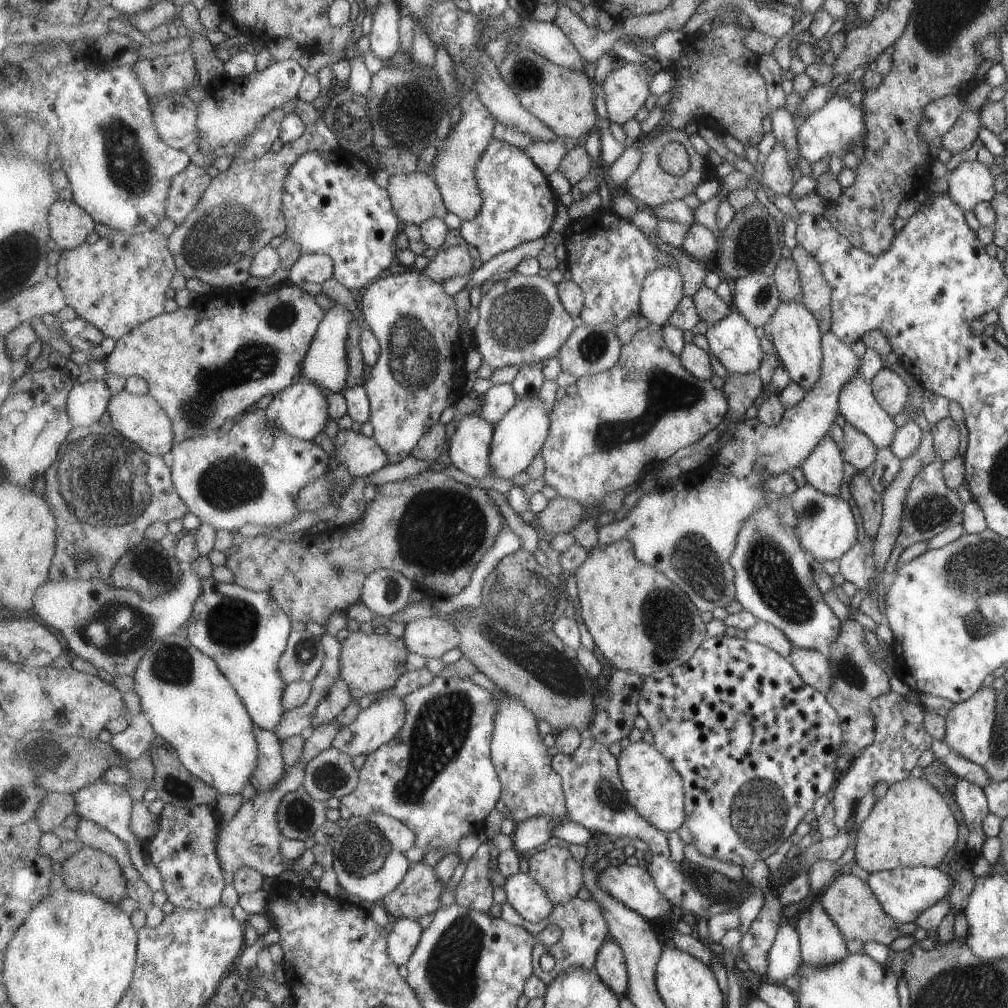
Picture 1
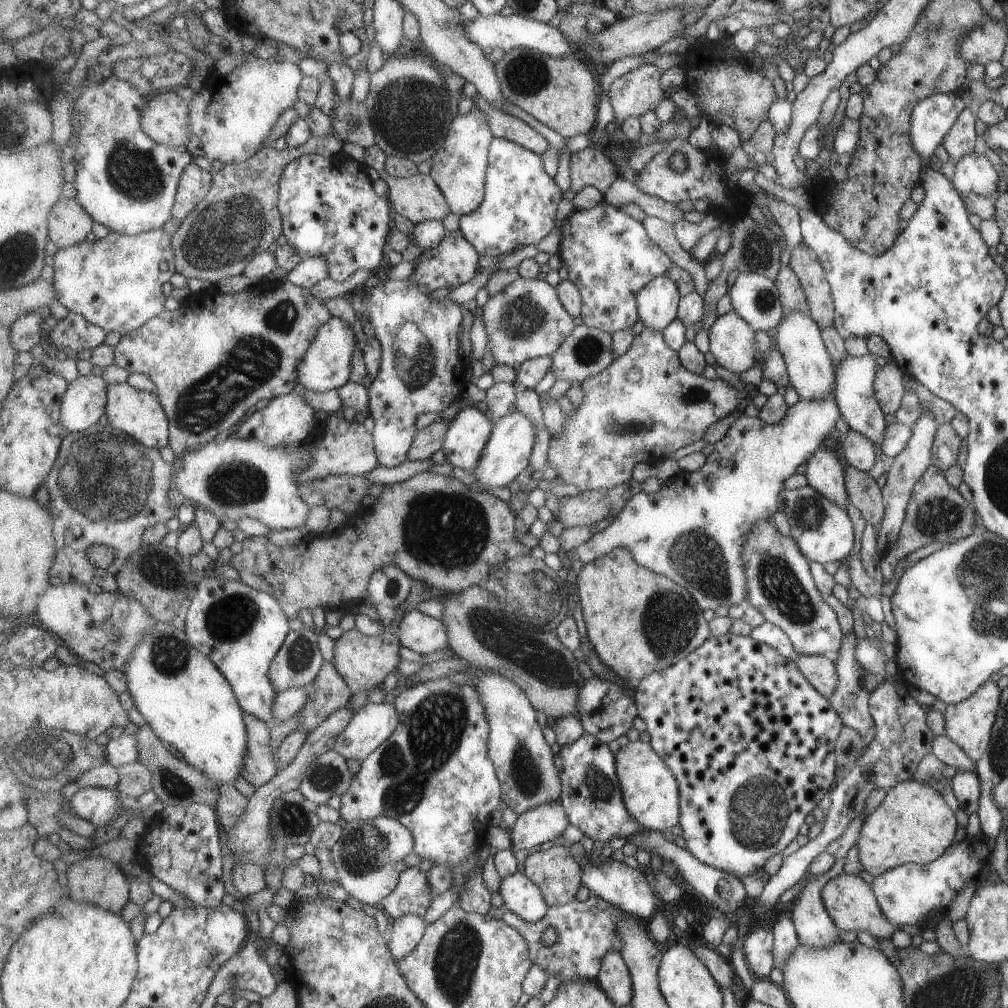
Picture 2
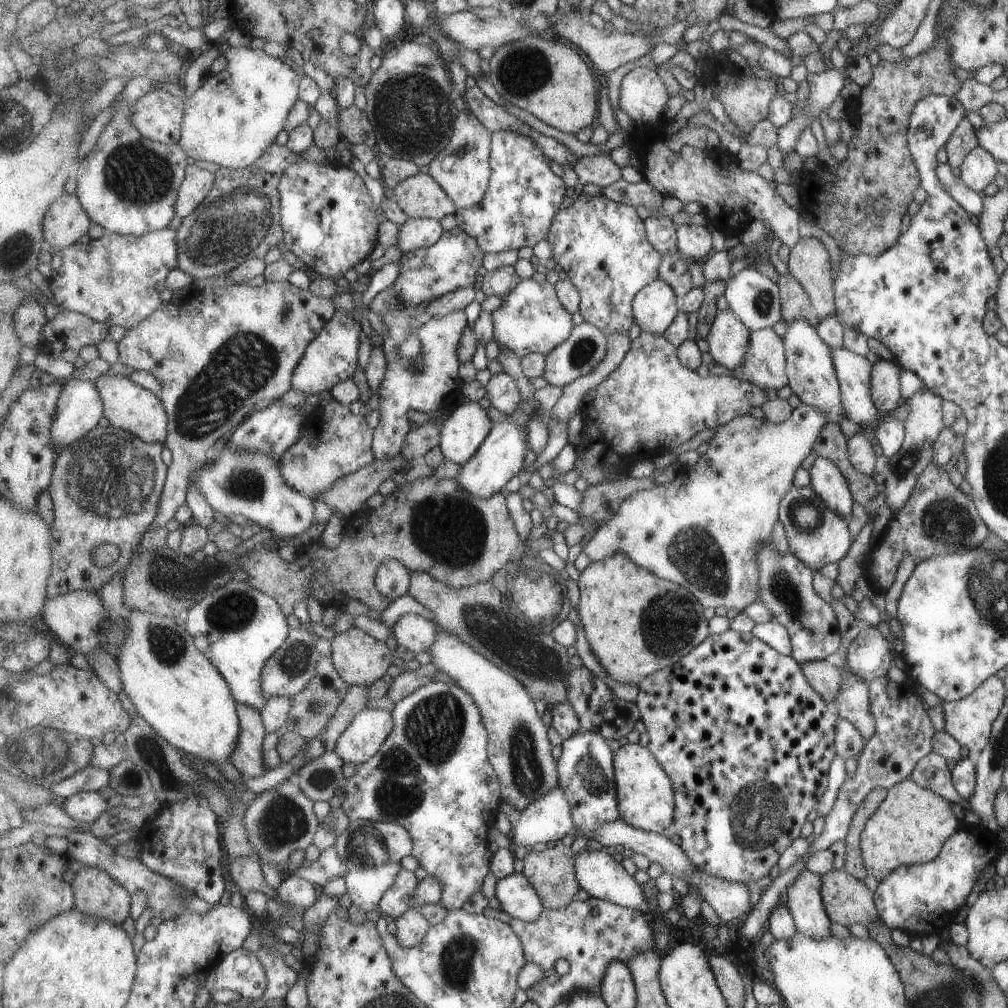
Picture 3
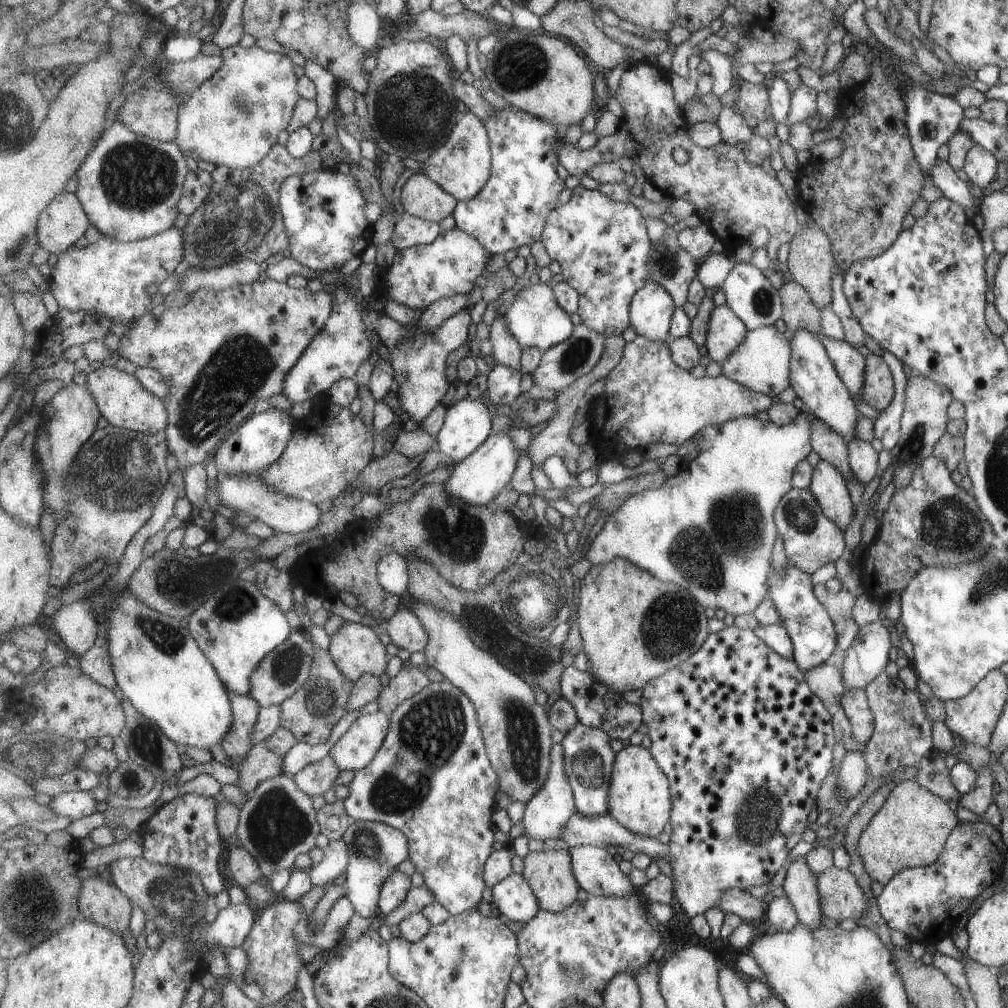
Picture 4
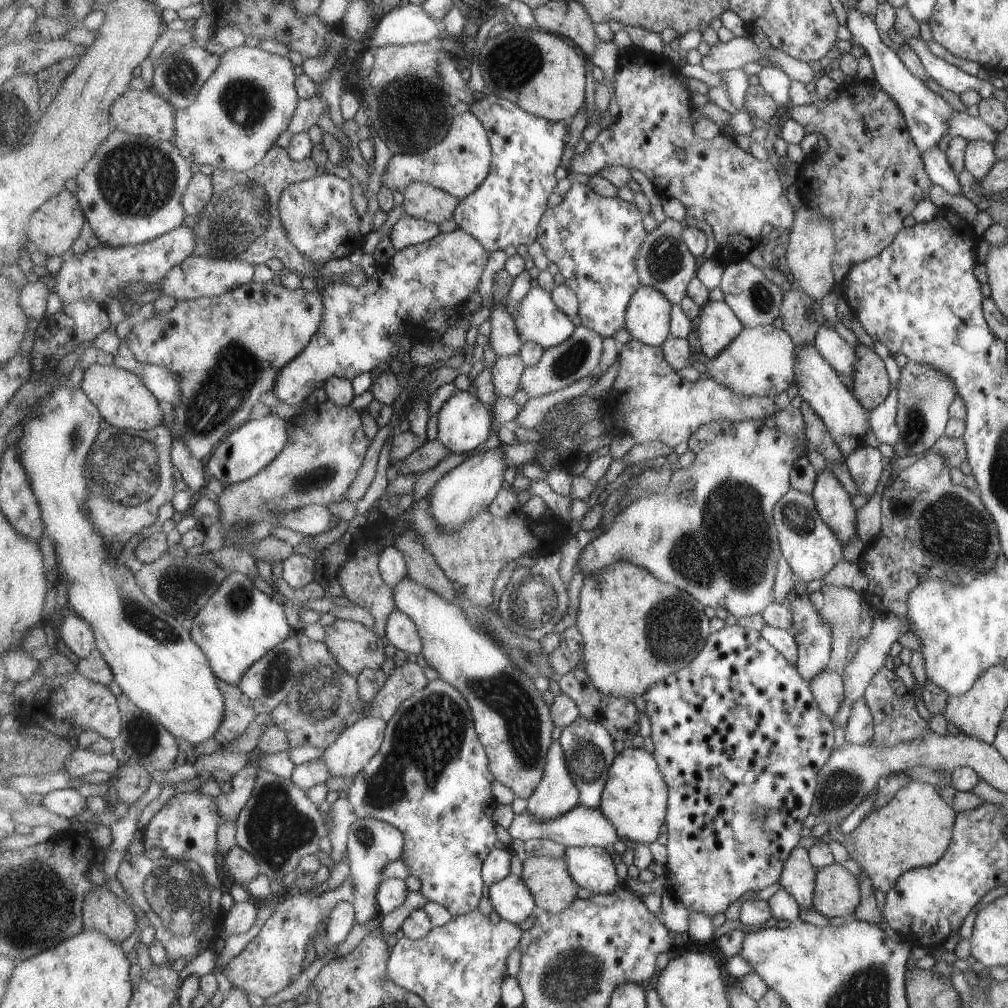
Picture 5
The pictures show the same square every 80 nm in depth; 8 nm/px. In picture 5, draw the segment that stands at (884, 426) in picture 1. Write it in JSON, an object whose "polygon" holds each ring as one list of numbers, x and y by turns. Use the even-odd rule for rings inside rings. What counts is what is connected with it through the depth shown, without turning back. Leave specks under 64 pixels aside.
{"polygon":[[821,325,812,344,837,373,853,378,857,364,854,349,834,329]]}

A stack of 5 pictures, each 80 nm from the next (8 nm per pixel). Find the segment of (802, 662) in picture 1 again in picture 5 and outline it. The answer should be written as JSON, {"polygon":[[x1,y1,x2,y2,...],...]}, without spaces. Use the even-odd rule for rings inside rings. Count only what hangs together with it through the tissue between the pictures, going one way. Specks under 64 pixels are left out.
{"polygon":[[825,671,820,672,809,684,816,703,830,719,833,719,844,700,843,678,834,672]]}

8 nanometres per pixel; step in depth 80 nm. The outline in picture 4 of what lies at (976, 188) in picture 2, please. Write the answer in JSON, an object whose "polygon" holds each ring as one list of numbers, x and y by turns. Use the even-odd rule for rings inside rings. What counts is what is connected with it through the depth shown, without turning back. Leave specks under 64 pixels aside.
{"polygon":[[974,144,969,148,968,155,964,157,963,172,972,184,982,190,988,190,989,183,997,172,997,160,991,152]]}

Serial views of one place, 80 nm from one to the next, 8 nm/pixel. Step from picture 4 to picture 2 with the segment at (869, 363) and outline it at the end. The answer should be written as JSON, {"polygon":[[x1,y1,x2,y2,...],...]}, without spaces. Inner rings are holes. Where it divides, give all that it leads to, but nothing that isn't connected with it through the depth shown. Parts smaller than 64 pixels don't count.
{"polygon":[[891,360,876,370,872,382,873,396,884,414,893,414,903,396,901,372]]}

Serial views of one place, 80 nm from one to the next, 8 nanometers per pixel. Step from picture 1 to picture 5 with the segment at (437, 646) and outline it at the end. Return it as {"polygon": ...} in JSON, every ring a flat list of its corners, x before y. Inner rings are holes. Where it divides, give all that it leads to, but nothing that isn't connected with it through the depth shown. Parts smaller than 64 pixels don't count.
{"polygon":[[397,609,389,616,386,630,386,637,395,648,407,654,422,654,424,645,419,626,403,610]]}

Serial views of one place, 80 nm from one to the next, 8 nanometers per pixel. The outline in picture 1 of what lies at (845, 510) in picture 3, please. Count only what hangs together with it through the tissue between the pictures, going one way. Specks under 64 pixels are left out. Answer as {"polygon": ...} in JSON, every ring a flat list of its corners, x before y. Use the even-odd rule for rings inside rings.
{"polygon":[[831,434,823,435,815,448,800,464,805,483,825,495,839,495,843,482,843,458,841,448,831,439]]}

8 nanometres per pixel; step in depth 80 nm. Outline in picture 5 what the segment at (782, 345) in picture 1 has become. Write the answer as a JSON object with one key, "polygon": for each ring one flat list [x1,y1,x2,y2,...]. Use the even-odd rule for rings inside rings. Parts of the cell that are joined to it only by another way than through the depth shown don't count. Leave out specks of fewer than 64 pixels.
{"polygon":[[803,344,793,350,793,381,802,400,807,402,813,412,821,418,832,439,838,444,840,453,849,457,857,447,863,444,863,434,870,428,867,426,865,410,860,402,849,392,837,376,837,372,820,354,813,344]]}

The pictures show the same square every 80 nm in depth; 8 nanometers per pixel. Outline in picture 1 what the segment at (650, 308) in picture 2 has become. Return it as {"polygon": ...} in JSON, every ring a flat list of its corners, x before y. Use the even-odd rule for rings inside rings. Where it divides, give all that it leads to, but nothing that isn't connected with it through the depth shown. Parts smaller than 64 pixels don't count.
{"polygon":[[672,263,662,265,656,271,650,272,649,277,644,282,644,287,641,293,641,315,647,318,650,323,655,323,657,326,665,328,671,315,677,310,679,303,684,299,683,294,683,276,678,268,678,264,673,267]]}

